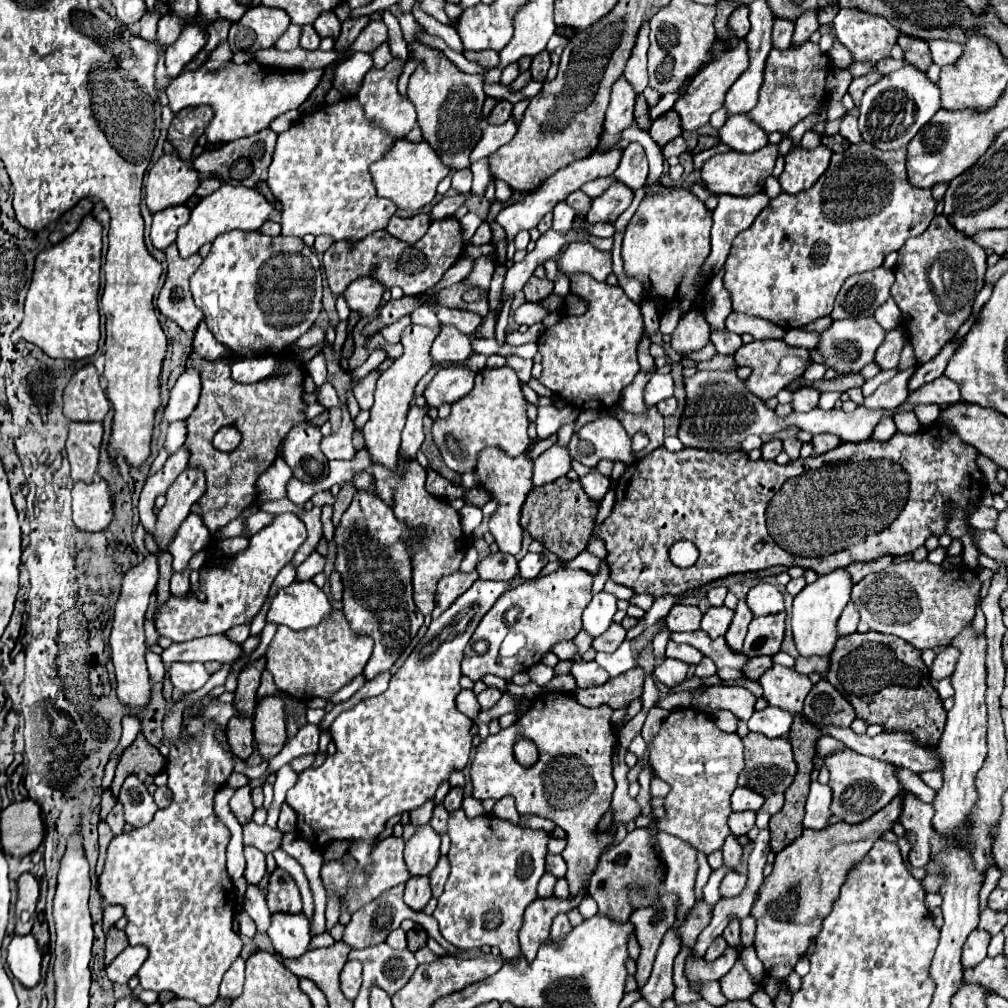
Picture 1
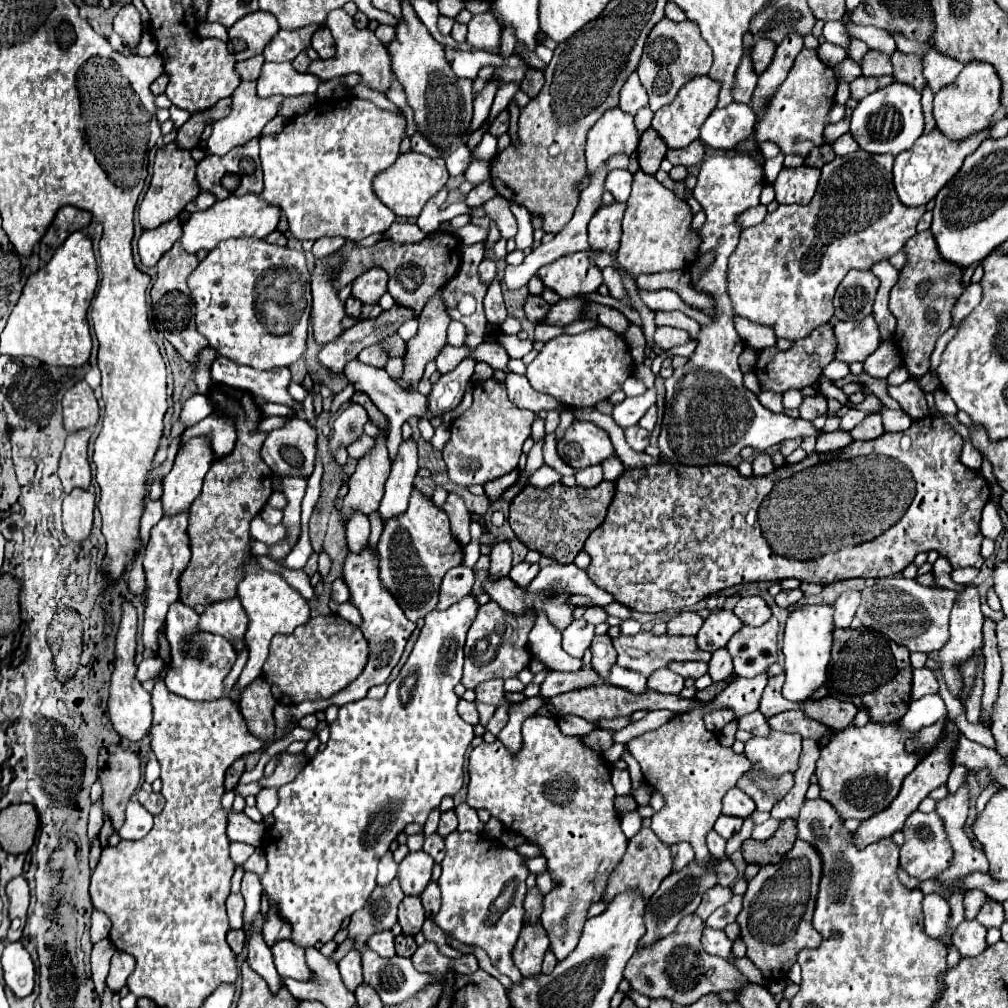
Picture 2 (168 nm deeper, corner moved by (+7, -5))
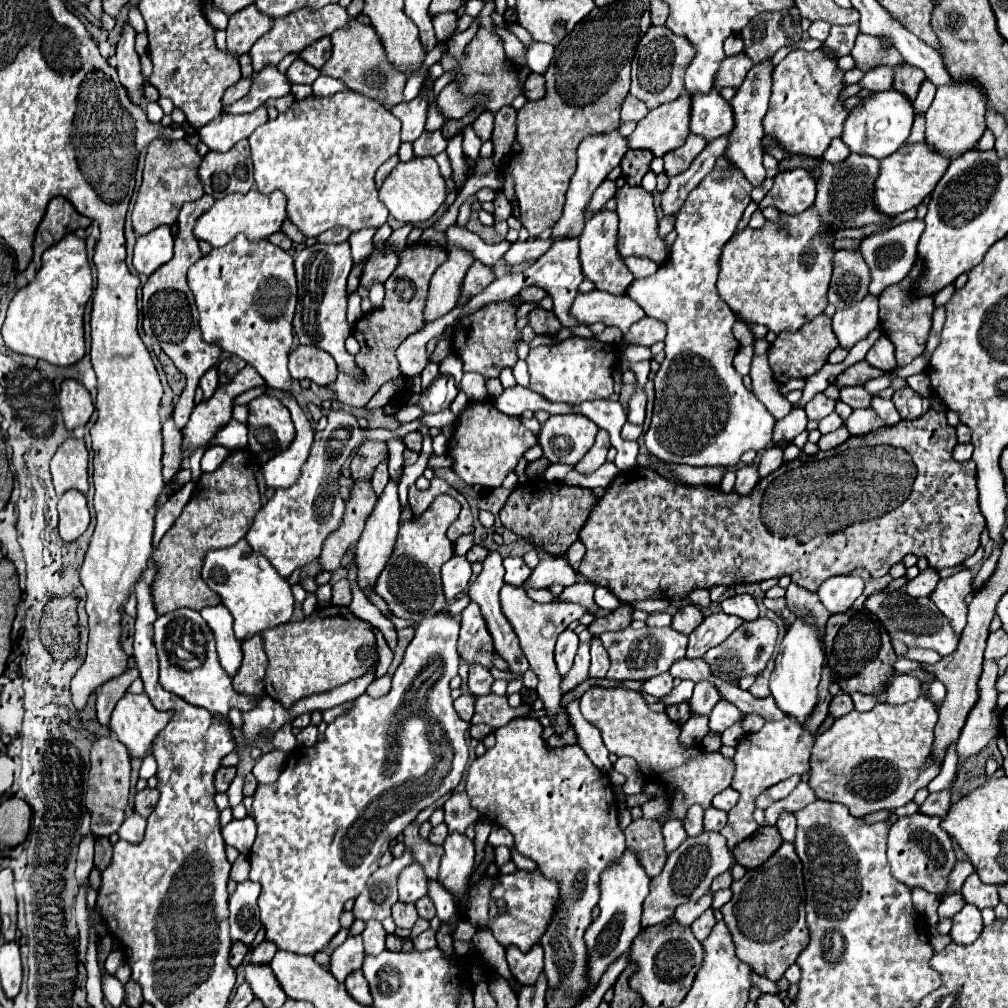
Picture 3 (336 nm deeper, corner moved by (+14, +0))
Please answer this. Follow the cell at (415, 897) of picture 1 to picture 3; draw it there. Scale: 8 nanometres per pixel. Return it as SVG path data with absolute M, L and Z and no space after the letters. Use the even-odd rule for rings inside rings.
M397 902L393 906L393 920L397 924L397 928L413 928L415 920L417 920L417 910L415 904L407 904L407 902Z

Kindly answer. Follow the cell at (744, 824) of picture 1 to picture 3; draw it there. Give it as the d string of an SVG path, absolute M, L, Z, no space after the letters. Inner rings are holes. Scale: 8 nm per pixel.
M709 808L709 810L705 810L703 824L705 824L705 830L719 832L727 824L727 812L717 810L717 808Z

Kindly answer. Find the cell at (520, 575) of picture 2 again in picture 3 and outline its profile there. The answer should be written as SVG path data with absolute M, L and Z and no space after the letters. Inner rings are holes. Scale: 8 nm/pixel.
M519 556L505 558L503 566L505 566L505 582L513 584L513 586L521 586L531 574L531 568Z

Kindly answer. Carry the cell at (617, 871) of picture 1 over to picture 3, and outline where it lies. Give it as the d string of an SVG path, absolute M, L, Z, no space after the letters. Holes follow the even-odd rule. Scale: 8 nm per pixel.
M633 820L625 828L627 848L635 852L649 878L659 876L667 862L667 852L661 836L661 824L657 820Z

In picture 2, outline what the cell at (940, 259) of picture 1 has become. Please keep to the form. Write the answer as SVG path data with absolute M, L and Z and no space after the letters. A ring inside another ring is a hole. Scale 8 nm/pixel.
M930 231L916 233L906 245L908 265L902 269L898 283L890 291L888 309L896 317L896 333L894 341L900 349L902 363L912 377L920 377L928 373L930 353L934 349L936 339L950 327L952 317L950 311L956 299L962 295L962 271L952 269L940 261L940 253L936 249L936 241Z

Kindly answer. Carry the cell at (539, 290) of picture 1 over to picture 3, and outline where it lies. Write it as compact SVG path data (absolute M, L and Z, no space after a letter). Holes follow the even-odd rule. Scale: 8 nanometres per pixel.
M533 308L527 318L529 318L529 326L535 330L535 334L555 334L557 330L561 330L561 322L553 314L553 310Z

